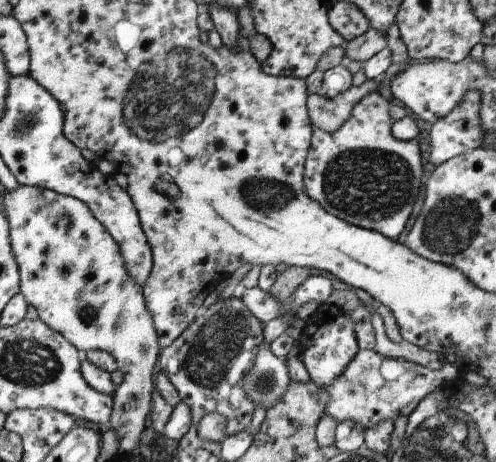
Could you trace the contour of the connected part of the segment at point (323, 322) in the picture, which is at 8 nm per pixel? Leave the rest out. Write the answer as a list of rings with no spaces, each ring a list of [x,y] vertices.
[[[321,304],[319,310],[308,318],[299,339],[303,344],[305,368],[318,387],[329,386],[331,382],[335,382],[360,349],[353,330],[353,320],[346,311],[331,304]]]

